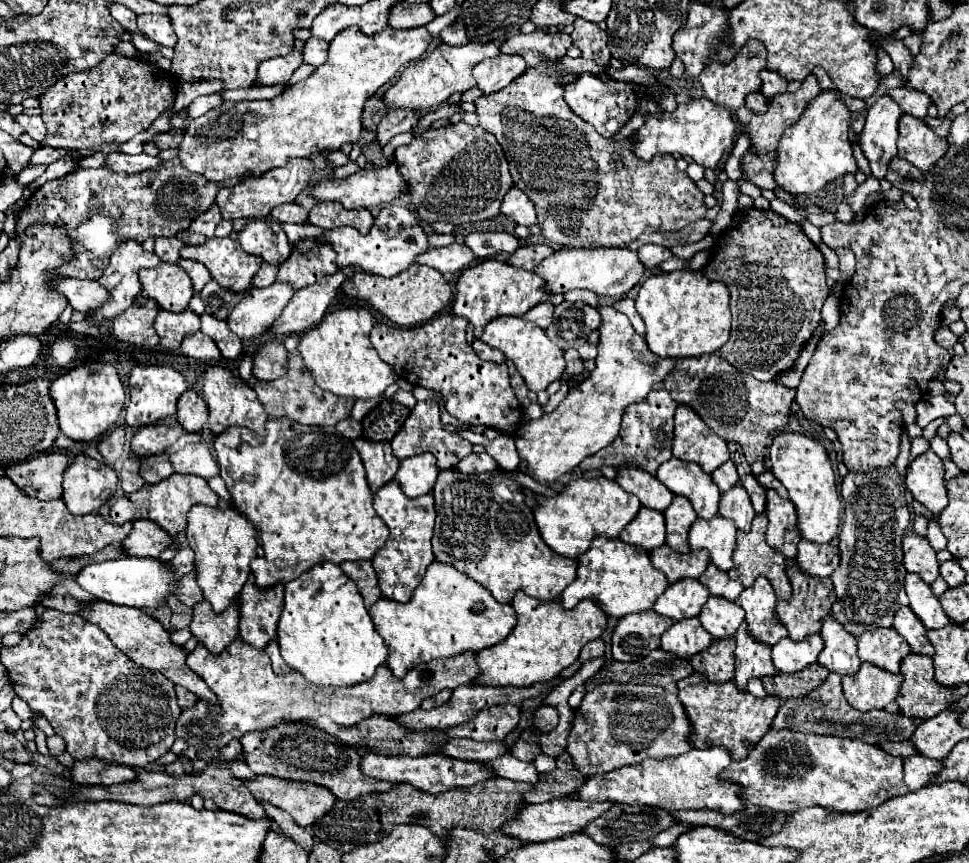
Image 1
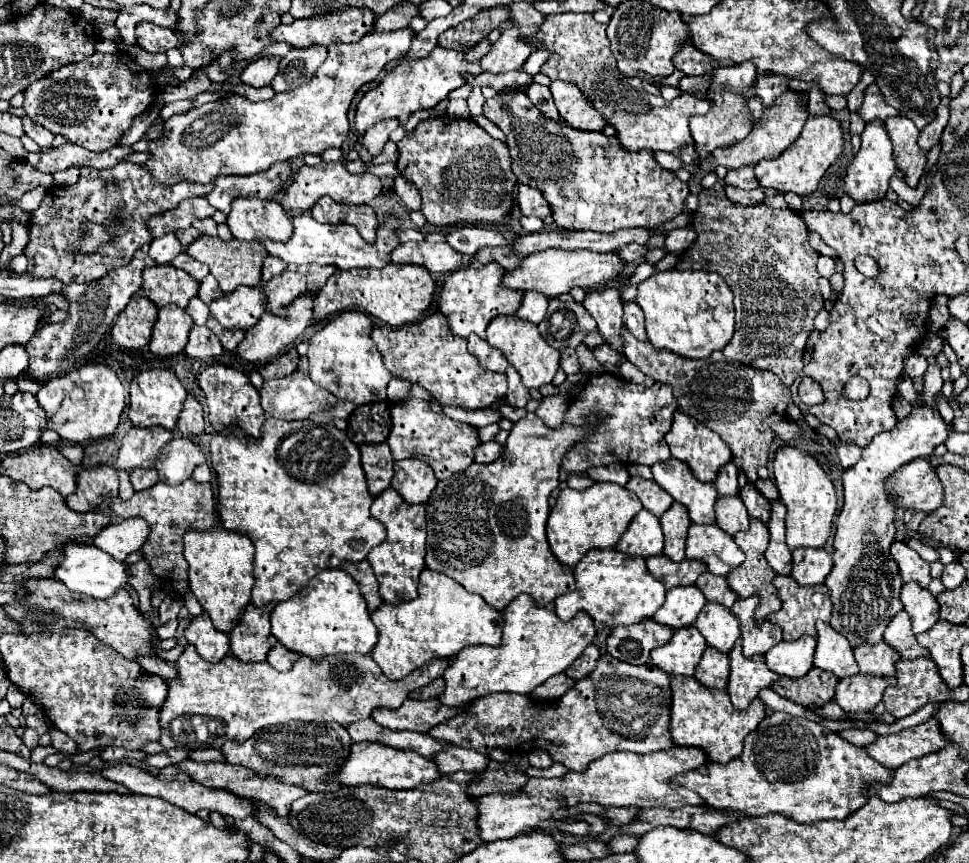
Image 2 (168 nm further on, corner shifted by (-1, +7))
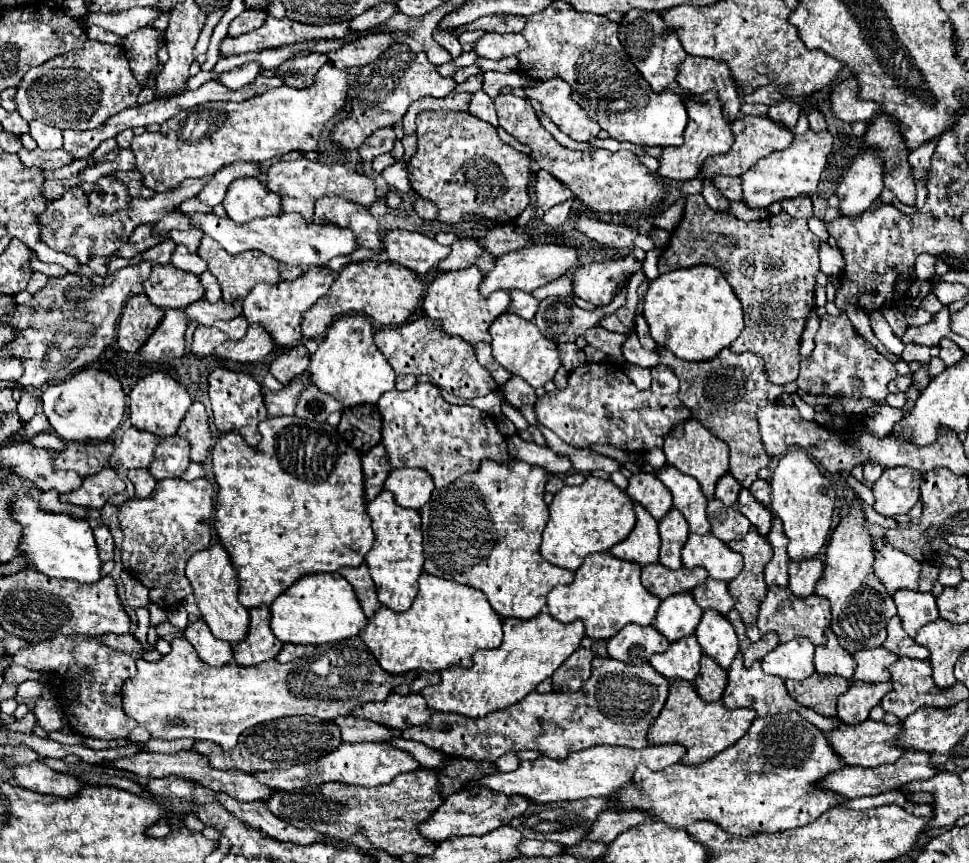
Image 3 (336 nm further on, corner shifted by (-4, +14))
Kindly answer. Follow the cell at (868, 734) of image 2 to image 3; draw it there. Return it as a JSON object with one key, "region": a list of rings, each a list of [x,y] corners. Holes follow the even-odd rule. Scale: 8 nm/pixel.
{"region":[[[740,652],[736,654],[736,658],[734,658],[730,670],[728,670],[728,684],[726,684],[726,690],[724,690],[724,696],[722,696],[722,704],[724,704],[728,710],[752,708],[752,710],[756,710],[756,714],[758,714],[760,718],[764,718],[764,716],[774,716],[774,714],[798,712],[804,720],[812,722],[812,724],[814,724],[816,728],[820,728],[822,732],[824,732],[824,730],[830,732],[830,730],[834,730],[834,728],[840,724],[838,718],[824,718],[824,716],[816,714],[814,710],[808,710],[808,708],[800,706],[798,702],[792,702],[792,698],[790,698],[788,692],[786,692],[784,680],[780,680],[780,678],[776,678],[776,676],[768,676],[768,674],[762,670],[760,662],[754,662],[752,668],[744,668],[744,664],[742,664],[742,654],[740,654]]]}

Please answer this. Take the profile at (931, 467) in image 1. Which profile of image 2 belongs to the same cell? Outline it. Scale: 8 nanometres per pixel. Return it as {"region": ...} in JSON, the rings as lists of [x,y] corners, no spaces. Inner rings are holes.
{"region":[[[919,457],[905,463],[889,477],[887,483],[893,493],[897,493],[895,503],[899,507],[911,507],[929,513],[941,507],[941,481],[937,481],[935,467],[927,457]]]}

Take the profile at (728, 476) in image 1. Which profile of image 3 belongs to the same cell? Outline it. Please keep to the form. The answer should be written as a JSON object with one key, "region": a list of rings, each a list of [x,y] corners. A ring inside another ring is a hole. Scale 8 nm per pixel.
{"region":[[[726,474],[726,476],[722,476],[718,480],[718,484],[716,484],[716,498],[720,502],[724,502],[724,506],[734,506],[738,494],[740,494],[740,484],[736,484],[736,480],[730,474]]]}

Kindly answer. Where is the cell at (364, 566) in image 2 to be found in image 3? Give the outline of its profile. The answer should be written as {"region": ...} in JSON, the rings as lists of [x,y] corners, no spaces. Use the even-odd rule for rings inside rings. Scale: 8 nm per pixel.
{"region":[[[362,564],[358,568],[340,568],[338,572],[352,584],[352,588],[354,588],[358,600],[360,600],[360,606],[362,606],[364,614],[370,618],[380,608],[380,602],[376,598],[376,588],[374,588],[374,582],[370,578],[368,566]]]}

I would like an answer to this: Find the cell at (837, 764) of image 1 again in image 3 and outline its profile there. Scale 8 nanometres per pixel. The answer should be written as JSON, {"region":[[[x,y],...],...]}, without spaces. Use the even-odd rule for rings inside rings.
{"region":[[[776,714],[772,718],[756,718],[748,728],[748,732],[740,738],[740,742],[736,742],[728,750],[716,754],[716,758],[710,758],[708,762],[702,762],[698,766],[674,764],[660,772],[652,772],[646,766],[638,766],[632,780],[636,782],[636,786],[626,786],[626,790],[620,790],[616,798],[610,798],[610,802],[616,802],[616,806],[608,808],[610,810],[640,808],[654,820],[664,822],[670,828],[686,828],[696,820],[710,820],[718,824],[724,832],[734,836],[774,834],[810,824],[828,808],[838,806],[844,798],[834,792],[816,788],[816,782],[840,768],[842,768],[840,758],[834,754],[828,740],[816,726],[800,718],[800,714]]]}

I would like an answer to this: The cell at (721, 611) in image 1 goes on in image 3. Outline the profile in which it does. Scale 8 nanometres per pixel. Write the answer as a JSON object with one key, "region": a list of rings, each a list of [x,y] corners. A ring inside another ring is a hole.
{"region":[[[706,610],[694,634],[704,654],[716,658],[720,668],[728,670],[734,656],[738,654],[738,640],[726,616],[718,614],[716,610]]]}

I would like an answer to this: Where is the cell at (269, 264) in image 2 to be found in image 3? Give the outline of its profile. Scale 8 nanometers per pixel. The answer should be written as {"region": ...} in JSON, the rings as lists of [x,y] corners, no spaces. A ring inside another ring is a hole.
{"region":[[[280,264],[280,278],[282,280],[296,280],[304,272],[306,272],[306,268],[302,268],[302,266],[286,266],[286,264]]]}

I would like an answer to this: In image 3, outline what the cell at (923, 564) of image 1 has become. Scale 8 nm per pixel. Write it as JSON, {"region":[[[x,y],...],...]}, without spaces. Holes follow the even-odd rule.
{"region":[[[884,546],[876,552],[874,558],[874,574],[884,582],[888,596],[896,590],[918,590],[918,576],[920,576],[920,562],[912,556]]]}

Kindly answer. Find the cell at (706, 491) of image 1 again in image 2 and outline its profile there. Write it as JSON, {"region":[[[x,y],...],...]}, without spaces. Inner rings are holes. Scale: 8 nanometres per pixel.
{"region":[[[671,457],[669,461],[655,463],[653,479],[689,511],[693,523],[713,523],[715,521],[715,501],[717,489],[713,483],[701,483],[693,477],[689,465]]]}

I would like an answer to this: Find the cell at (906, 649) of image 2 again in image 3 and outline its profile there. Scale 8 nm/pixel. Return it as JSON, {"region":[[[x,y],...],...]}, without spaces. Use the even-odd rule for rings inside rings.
{"region":[[[894,616],[888,620],[886,624],[888,630],[888,638],[884,640],[884,648],[898,654],[898,656],[906,656],[906,658],[918,658],[918,660],[926,660],[930,656],[928,650],[924,650],[922,646],[918,646],[900,626],[900,618]]]}

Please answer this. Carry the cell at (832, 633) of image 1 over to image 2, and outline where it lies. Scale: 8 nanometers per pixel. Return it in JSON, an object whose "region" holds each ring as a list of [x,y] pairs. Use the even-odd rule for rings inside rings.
{"region":[[[817,621],[817,651],[815,667],[835,673],[839,679],[857,675],[859,667],[853,659],[853,647],[849,641],[837,633],[829,623]]]}

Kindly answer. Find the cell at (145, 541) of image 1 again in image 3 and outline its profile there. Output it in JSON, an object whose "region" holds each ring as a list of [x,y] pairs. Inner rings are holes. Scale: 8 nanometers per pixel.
{"region":[[[98,526],[94,528],[94,538],[96,538],[96,546],[98,546],[98,554],[102,562],[108,562],[114,558],[114,540],[112,534],[106,526]]]}

